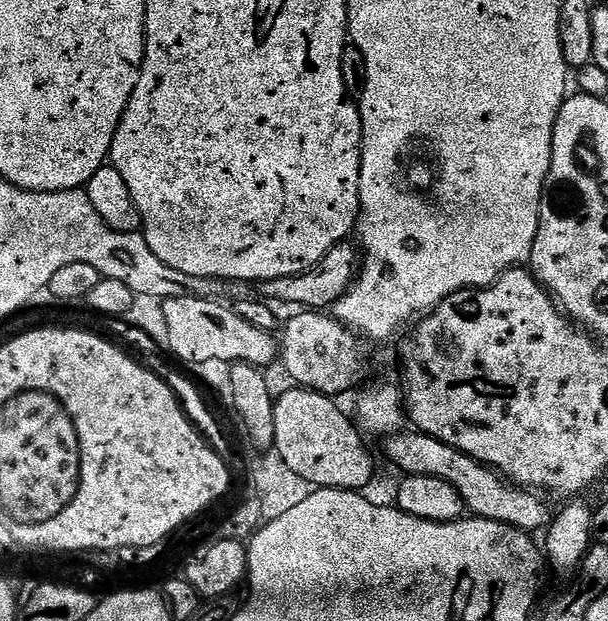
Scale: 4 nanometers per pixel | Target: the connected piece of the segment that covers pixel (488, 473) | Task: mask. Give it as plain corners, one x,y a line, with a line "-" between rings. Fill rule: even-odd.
400,432
386,435
383,450
387,458
406,476
437,476
445,484
453,484
461,496
464,507
474,517
488,518
515,526
528,532
542,531
553,517
553,510
547,507
548,499
522,486
516,486
500,476
490,466
482,466
455,446
445,444
428,434

